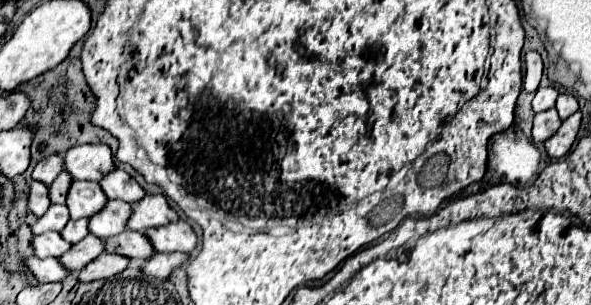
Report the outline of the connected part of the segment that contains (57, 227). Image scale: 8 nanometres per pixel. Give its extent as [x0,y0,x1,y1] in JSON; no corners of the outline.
[33,205,69,233]

